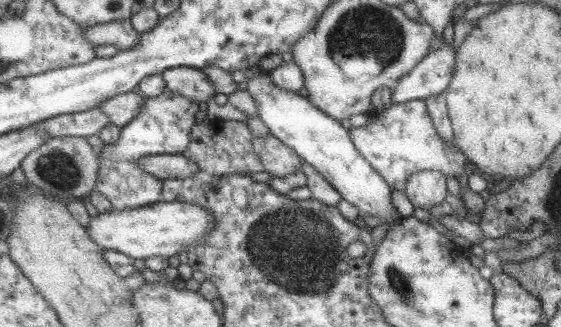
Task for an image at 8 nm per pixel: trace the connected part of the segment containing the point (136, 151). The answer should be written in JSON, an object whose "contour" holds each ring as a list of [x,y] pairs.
{"contour":[[[168,88],[159,96],[147,97],[141,114],[121,129],[119,141],[113,145],[104,145],[99,150],[101,168],[96,190],[112,202],[114,209],[135,209],[160,203],[165,183],[160,178],[143,172],[141,160],[153,155],[185,153],[191,145],[192,131],[196,125],[195,115],[203,107],[204,104],[197,99],[185,97]]]}

